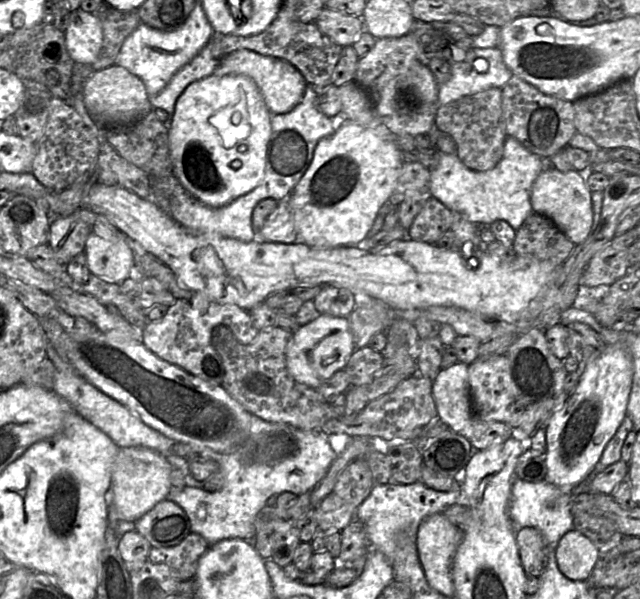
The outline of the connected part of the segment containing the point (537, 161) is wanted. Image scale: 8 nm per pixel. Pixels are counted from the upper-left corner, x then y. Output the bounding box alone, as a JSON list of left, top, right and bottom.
[429,137,542,230]

